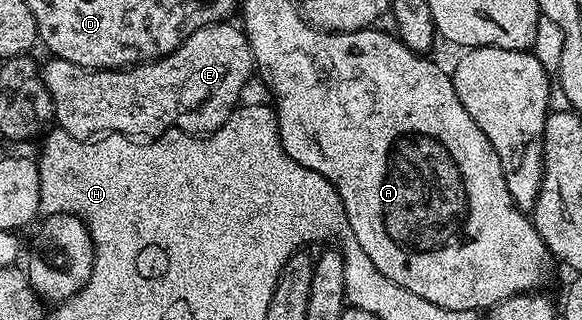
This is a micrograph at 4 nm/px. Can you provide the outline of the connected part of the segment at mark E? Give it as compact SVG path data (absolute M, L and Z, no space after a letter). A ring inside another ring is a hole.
M223 21L199 28L170 55L122 70L88 70L49 58L41 76L53 101L57 126L80 141L109 133L154 139L170 128L207 136L220 129L254 73L244 30L230 24Z

